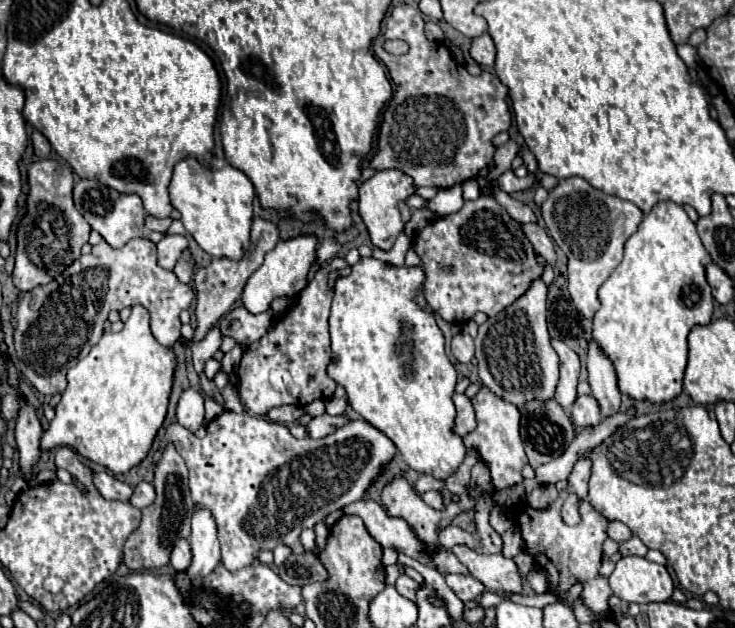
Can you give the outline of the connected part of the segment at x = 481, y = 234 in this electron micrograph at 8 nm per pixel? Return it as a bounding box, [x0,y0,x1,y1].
[413,196,543,322]

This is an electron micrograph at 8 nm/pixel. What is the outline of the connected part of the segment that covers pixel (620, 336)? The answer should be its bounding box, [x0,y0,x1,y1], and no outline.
[593,200,713,404]

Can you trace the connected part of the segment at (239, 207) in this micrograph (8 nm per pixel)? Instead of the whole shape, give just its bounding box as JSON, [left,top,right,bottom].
[169,156,255,260]

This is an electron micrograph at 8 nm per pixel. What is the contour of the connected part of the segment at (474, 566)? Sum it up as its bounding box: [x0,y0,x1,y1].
[451,544,521,592]

